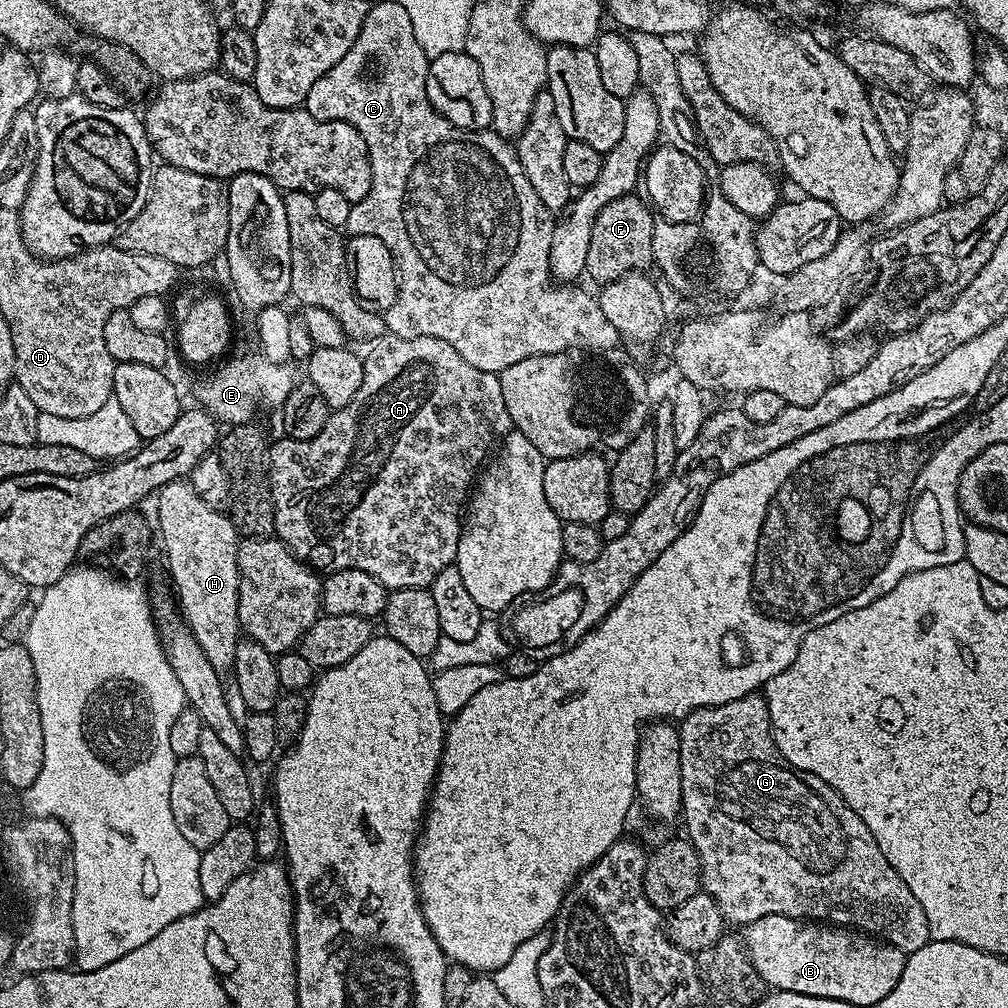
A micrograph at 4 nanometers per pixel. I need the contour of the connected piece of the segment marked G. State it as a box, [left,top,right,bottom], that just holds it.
[679,694,930,953]

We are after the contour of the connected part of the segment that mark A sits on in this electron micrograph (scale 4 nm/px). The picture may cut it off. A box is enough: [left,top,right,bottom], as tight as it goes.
[266,334,513,590]

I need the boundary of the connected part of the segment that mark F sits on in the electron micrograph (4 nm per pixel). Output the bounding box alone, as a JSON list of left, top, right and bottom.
[586,194,654,286]

